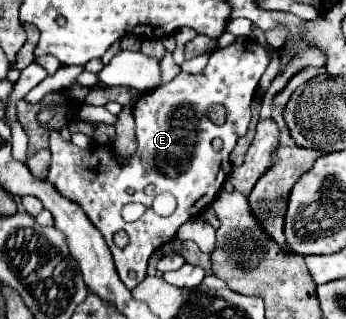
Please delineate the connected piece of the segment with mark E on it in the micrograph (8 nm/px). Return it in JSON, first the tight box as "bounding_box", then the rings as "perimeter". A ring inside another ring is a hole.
{"bounding_box":[48,39,270,289],"perimeter":[[[244,39],[244,41],[234,41],[228,47],[216,49],[210,55],[208,65],[204,67],[204,71],[190,75],[190,73],[180,73],[172,83],[158,87],[154,91],[144,93],[136,105],[132,107],[134,119],[136,119],[136,137],[138,137],[138,151],[136,155],[128,161],[126,167],[122,167],[114,155],[114,149],[110,145],[98,145],[92,151],[82,151],[76,145],[68,143],[62,139],[62,135],[58,131],[52,131],[50,135],[50,151],[52,151],[52,165],[50,165],[50,173],[48,173],[48,181],[54,183],[54,187],[58,189],[60,195],[64,195],[66,199],[78,203],[84,213],[88,215],[88,219],[94,223],[94,227],[102,233],[102,237],[106,239],[112,259],[114,259],[114,267],[116,273],[120,277],[120,281],[126,285],[126,289],[134,289],[138,283],[142,283],[142,279],[146,277],[146,263],[150,259],[150,255],[160,249],[164,243],[170,243],[176,237],[176,231],[182,223],[186,223],[188,219],[196,217],[202,209],[206,209],[216,195],[220,193],[224,181],[226,181],[226,173],[230,173],[230,151],[234,149],[236,141],[246,135],[248,123],[250,123],[250,103],[254,99],[254,91],[258,87],[258,81],[262,77],[262,73],[266,71],[270,63],[270,51],[264,49],[260,43],[252,41],[252,39]],[[222,103],[228,111],[228,119],[224,125],[214,125],[208,119],[208,107]],[[214,139],[222,139],[222,149],[216,151],[212,147]],[[160,193],[170,193],[176,199],[176,209],[172,215],[168,217],[160,217],[154,213],[152,209],[152,201],[156,195]],[[138,201],[146,207],[144,215],[138,221],[126,223],[122,219],[122,209],[124,205]],[[116,231],[126,231],[128,233],[128,245],[124,249],[116,247],[112,237]]]}

